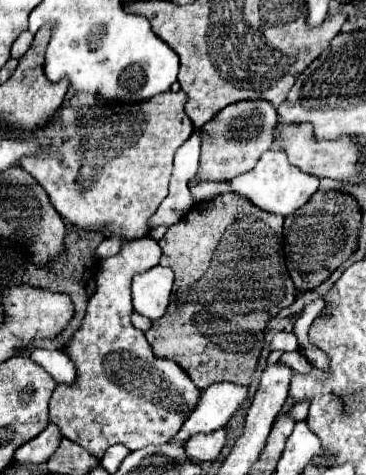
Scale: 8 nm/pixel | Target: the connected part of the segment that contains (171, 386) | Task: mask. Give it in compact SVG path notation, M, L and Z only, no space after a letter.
M146 237L124 243L120 253L108 257L96 273L96 291L88 297L86 317L80 329L72 335L70 343L64 347L64 351L76 365L76 379L72 383L56 385L50 399L50 421L60 427L66 439L82 445L90 455L98 459L112 443L124 443L130 451L142 449L150 443L166 443L190 417L202 393L190 381L186 371L180 369L180 365L176 365L170 359L156 359L144 333L136 329L130 321L130 315L134 311L130 297L132 277L156 267L160 263L160 255L160 245L152 237Z

